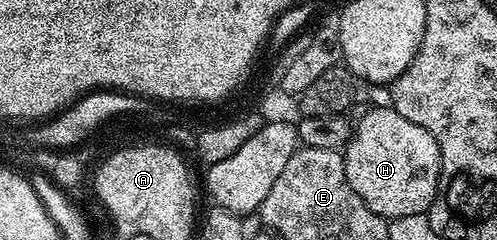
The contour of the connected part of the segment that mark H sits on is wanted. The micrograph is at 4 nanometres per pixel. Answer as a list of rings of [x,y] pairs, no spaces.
[[[391,105],[376,106],[373,110],[366,111],[360,119],[355,119],[352,138],[342,153],[346,180],[350,184],[350,188],[354,188],[354,192],[358,192],[358,196],[362,196],[362,204],[366,204],[366,208],[370,208],[370,212],[391,220],[402,216],[424,214],[432,207],[440,184],[438,144],[434,140],[434,136],[430,136],[430,132],[426,132],[426,128],[418,128],[418,124],[406,120],[406,116],[398,116],[398,112],[393,110]]]

